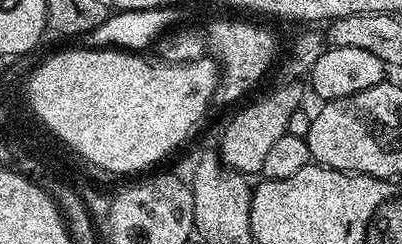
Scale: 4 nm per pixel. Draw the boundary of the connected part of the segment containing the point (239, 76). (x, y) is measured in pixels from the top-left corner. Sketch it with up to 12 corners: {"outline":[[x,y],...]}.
{"outline":[[216,20],[206,44],[218,61],[215,103],[240,100],[276,56],[260,24]]}

